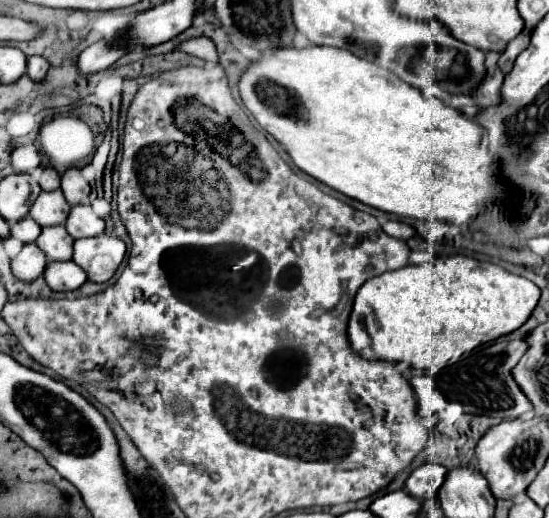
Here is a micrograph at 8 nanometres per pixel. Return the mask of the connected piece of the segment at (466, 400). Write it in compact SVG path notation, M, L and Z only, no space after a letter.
M497 340L493 344L485 344L473 350L467 358L445 366L435 376L423 372L421 376L411 378L409 384L419 400L419 418L431 418L447 402L459 402L467 414L493 416L501 420L513 420L519 416L527 418L533 412L533 404L525 400L523 392L517 388L517 382L511 376L513 366L519 362L523 354L525 354L523 340Z

